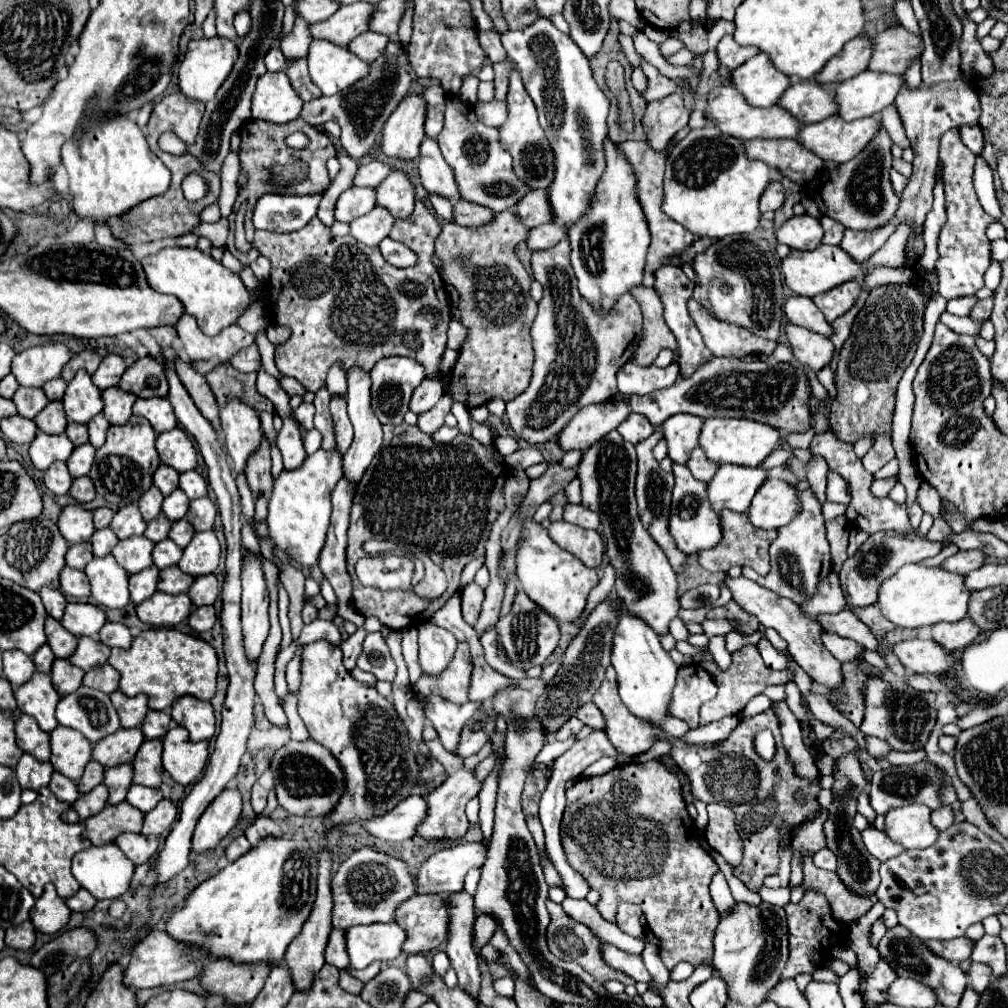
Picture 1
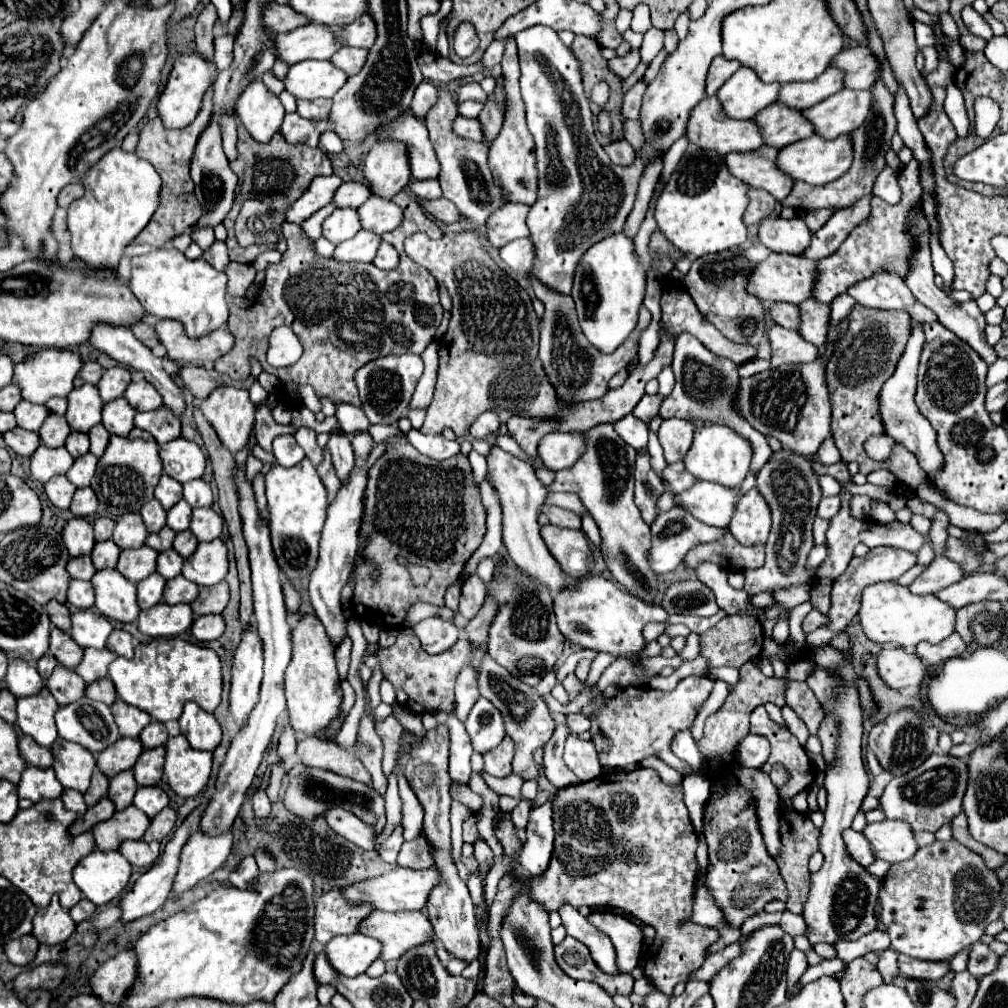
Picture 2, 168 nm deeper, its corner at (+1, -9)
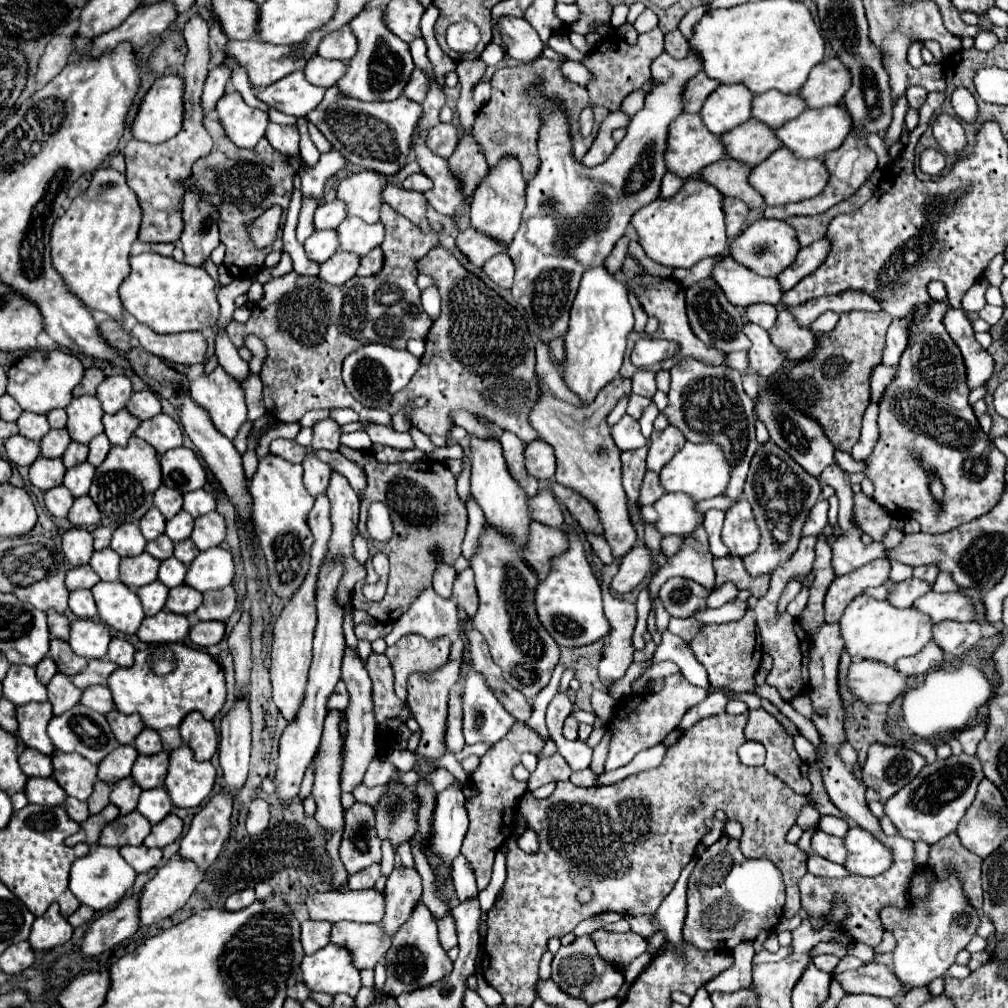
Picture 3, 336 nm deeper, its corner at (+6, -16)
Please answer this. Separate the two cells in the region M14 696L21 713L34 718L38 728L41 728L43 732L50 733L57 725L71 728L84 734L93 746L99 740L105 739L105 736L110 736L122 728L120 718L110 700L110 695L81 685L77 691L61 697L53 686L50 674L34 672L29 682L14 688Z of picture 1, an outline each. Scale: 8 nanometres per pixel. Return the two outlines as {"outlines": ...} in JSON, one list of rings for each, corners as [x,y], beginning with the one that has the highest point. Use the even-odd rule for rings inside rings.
{"outlines":[[[[34,672],[29,682],[14,688],[14,696],[21,713],[34,718],[41,731],[50,733],[57,727],[55,709],[62,698],[52,683],[52,676]]],[[[84,685],[59,700],[55,719],[58,725],[84,734],[92,746],[122,728],[110,695]]]]}

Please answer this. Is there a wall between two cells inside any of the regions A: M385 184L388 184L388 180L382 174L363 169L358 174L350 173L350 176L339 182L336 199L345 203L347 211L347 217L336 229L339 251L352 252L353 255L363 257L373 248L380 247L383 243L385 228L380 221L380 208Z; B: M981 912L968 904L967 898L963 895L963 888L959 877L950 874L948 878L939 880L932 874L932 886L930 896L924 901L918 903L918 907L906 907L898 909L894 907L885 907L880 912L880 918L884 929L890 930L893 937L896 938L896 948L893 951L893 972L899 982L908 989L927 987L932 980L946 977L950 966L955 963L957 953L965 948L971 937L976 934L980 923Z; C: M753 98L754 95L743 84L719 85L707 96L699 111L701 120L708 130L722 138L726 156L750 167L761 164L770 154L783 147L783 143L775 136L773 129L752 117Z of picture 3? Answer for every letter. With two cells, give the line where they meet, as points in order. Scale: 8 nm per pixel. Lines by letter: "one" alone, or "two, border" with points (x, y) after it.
A: two, border (347, 217), (354, 215), (368, 223), (379, 221)
B: one
C: two, border (752, 117), (748, 117), (728, 131), (719, 134)

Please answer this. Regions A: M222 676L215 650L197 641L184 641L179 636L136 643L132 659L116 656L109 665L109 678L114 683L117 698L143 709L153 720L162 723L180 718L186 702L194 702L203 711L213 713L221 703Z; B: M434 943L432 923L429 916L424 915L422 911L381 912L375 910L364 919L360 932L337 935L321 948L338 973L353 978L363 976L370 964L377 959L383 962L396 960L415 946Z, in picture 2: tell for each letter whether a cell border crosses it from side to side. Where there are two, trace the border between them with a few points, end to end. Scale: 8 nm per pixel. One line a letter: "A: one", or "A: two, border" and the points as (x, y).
A: one
B: two, border (360, 932), (373, 936), (380, 942), (379, 958)

